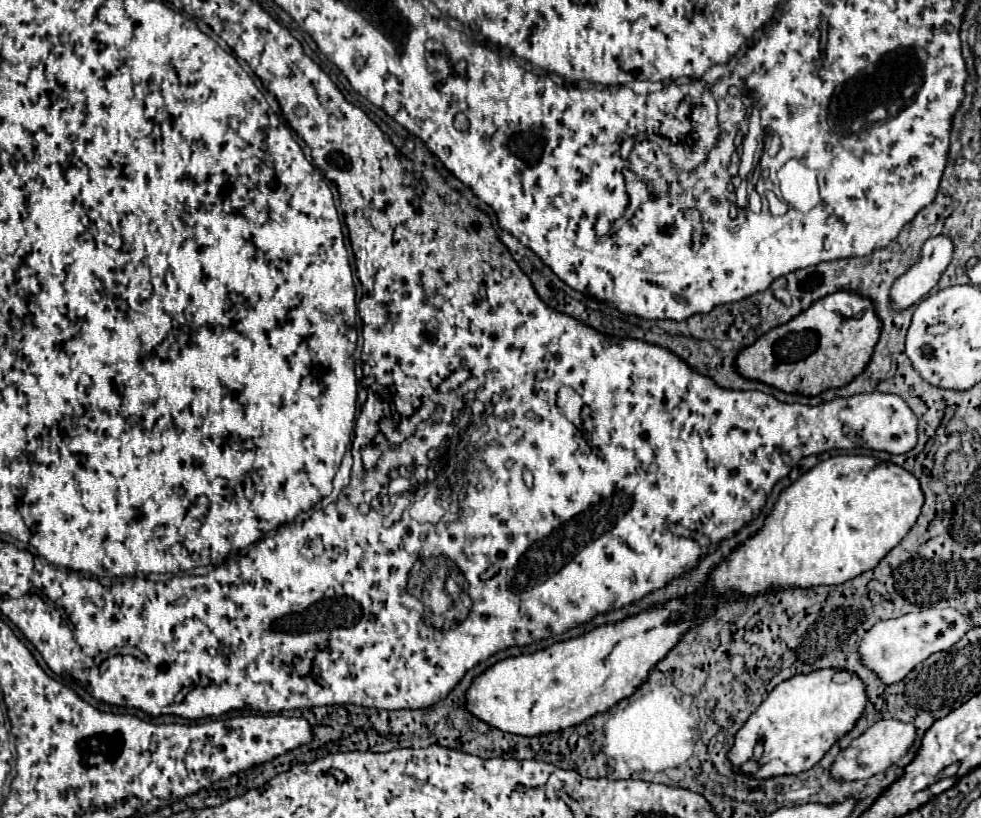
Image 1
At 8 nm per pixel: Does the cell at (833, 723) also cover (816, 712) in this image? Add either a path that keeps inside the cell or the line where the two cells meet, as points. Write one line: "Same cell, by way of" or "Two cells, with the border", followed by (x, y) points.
Same cell, by way of (822, 721)

